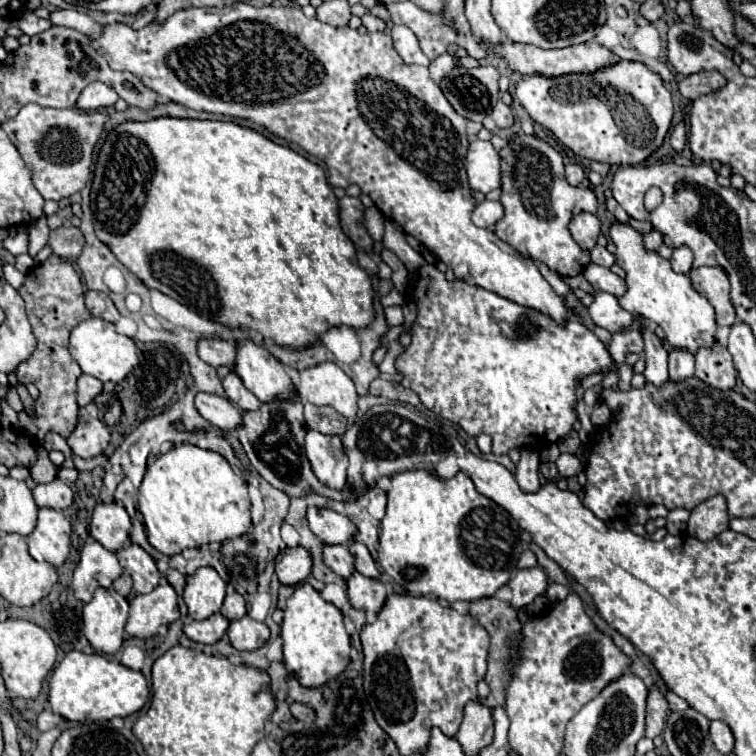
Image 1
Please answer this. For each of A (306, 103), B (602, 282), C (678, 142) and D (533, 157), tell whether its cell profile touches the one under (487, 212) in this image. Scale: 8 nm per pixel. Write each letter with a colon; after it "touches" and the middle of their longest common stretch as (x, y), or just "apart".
A: touches (474, 223)
B: apart
C: apart
D: touches (501, 216)

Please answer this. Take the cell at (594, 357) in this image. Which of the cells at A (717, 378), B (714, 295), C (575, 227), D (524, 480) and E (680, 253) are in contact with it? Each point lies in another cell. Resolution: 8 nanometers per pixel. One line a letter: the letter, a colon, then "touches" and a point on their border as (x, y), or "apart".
A: apart
B: apart
C: apart
D: touches (531, 448)
E: apart

